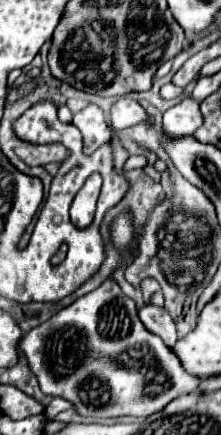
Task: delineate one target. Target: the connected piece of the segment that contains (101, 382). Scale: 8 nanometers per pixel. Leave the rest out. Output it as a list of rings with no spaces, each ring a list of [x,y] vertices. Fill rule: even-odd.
[[[108,279],[96,291],[76,299],[70,307],[30,329],[18,341],[18,347],[24,351],[42,393],[70,401],[82,417],[148,417],[162,411],[172,399],[196,391],[200,383],[198,377],[184,371],[174,351],[142,325],[136,303],[122,293],[114,279]],[[124,351],[126,357],[148,357],[154,359],[154,365],[164,365],[164,389],[160,391],[160,379],[148,379],[150,395],[144,395],[146,377],[116,361]]]

